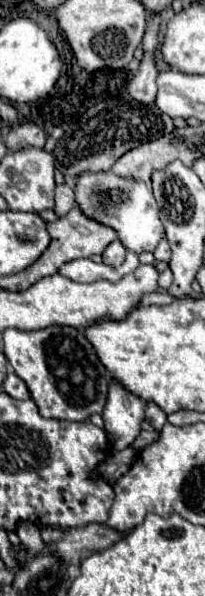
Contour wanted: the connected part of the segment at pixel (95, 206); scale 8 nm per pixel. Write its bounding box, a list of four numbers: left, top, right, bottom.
[75,171,165,253]

